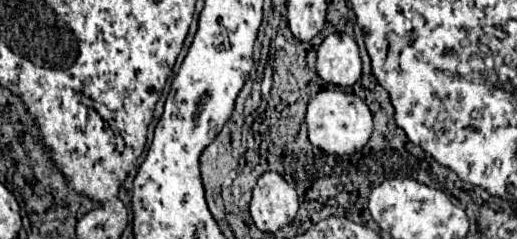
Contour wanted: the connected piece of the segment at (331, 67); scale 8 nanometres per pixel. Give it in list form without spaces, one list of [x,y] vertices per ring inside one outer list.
[[[329,34],[317,50],[317,74],[335,86],[353,86],[361,78],[357,42],[347,34]]]

